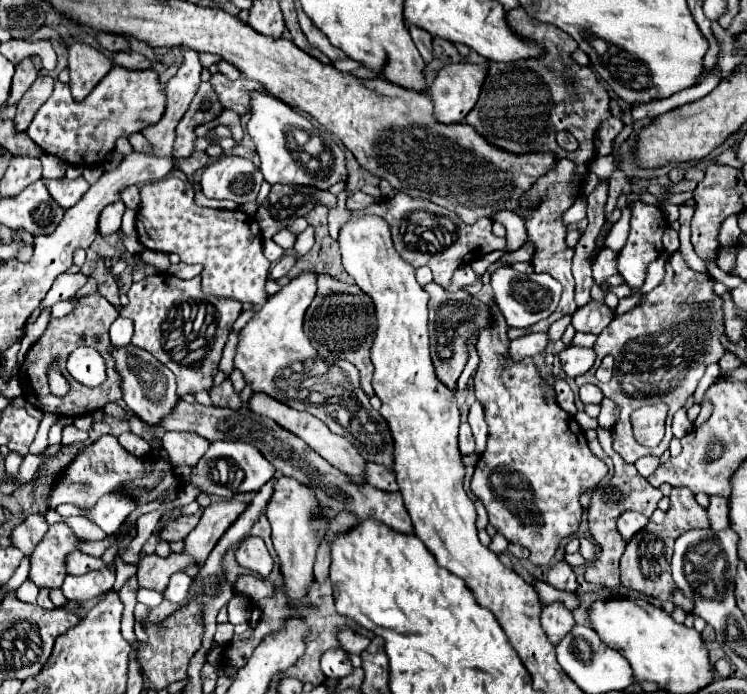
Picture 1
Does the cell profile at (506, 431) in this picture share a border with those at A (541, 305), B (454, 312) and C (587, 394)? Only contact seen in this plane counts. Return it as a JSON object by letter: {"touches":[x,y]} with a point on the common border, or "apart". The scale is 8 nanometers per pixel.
{"A":{"touches":[502,314]},"B":{"touches":[490,319]},"C":"apart"}

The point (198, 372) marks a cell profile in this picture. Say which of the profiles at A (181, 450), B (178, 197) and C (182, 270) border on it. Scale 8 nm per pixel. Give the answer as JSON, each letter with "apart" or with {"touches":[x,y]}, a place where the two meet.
{"A":"apart","B":{"touches":[216,295]},"C":{"touches":[181,277]}}

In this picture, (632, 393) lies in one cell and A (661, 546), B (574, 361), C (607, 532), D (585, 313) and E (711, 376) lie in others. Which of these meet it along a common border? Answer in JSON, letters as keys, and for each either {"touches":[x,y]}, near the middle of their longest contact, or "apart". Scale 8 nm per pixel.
{"A":"apart","B":{"touches":[596,353]},"C":{"touches":[616,451]},"D":{"touches":[606,326]},"E":{"touches":[702,376]}}

